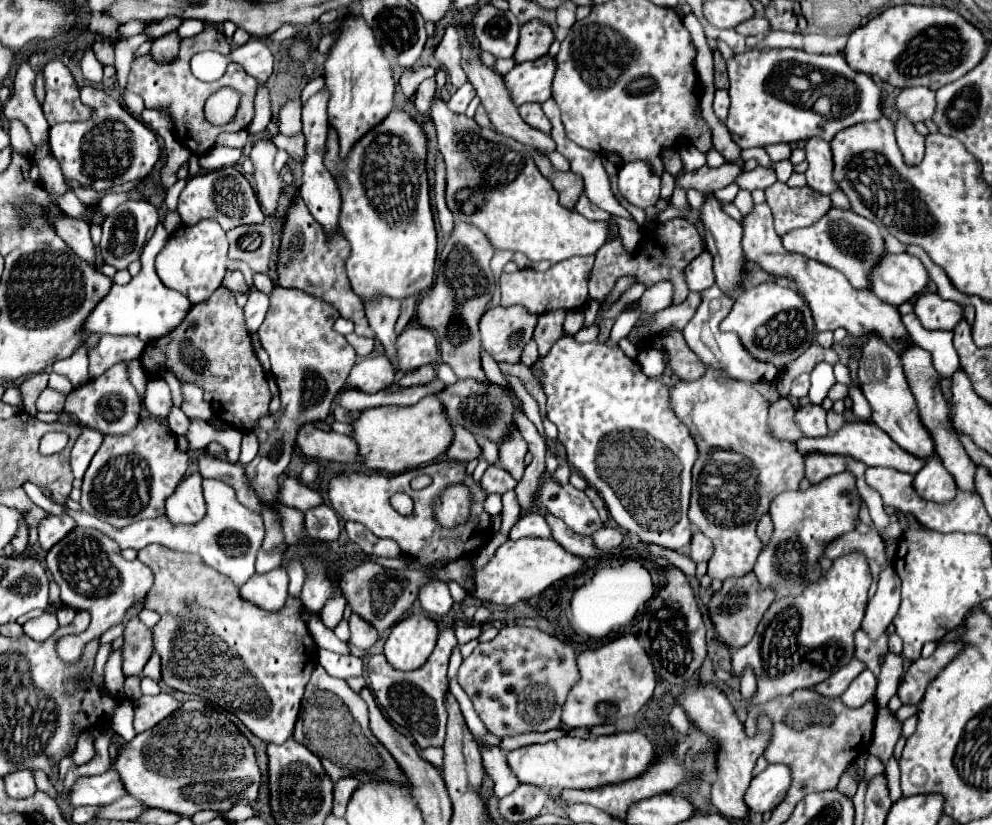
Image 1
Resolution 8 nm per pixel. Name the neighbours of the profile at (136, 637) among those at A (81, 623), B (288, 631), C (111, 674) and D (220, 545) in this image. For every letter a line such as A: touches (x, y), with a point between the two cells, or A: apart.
A: apart
B: touches (152, 640)
C: touches (122, 663)
D: apart

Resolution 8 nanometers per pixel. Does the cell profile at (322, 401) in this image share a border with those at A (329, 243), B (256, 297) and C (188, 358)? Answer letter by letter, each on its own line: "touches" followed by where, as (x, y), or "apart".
A: touches (312, 295)
B: touches (266, 312)
C: touches (259, 421)

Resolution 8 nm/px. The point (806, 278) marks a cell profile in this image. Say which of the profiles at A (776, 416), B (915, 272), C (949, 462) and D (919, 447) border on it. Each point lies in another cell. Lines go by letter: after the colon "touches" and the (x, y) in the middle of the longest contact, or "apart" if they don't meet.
A: apart
B: touches (881, 299)
C: touches (903, 346)
D: touches (885, 340)

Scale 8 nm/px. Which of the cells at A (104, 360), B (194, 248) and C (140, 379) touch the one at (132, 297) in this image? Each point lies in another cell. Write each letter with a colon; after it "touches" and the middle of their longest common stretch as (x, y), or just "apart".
A: touches (125, 334)
B: touches (162, 281)
C: apart

